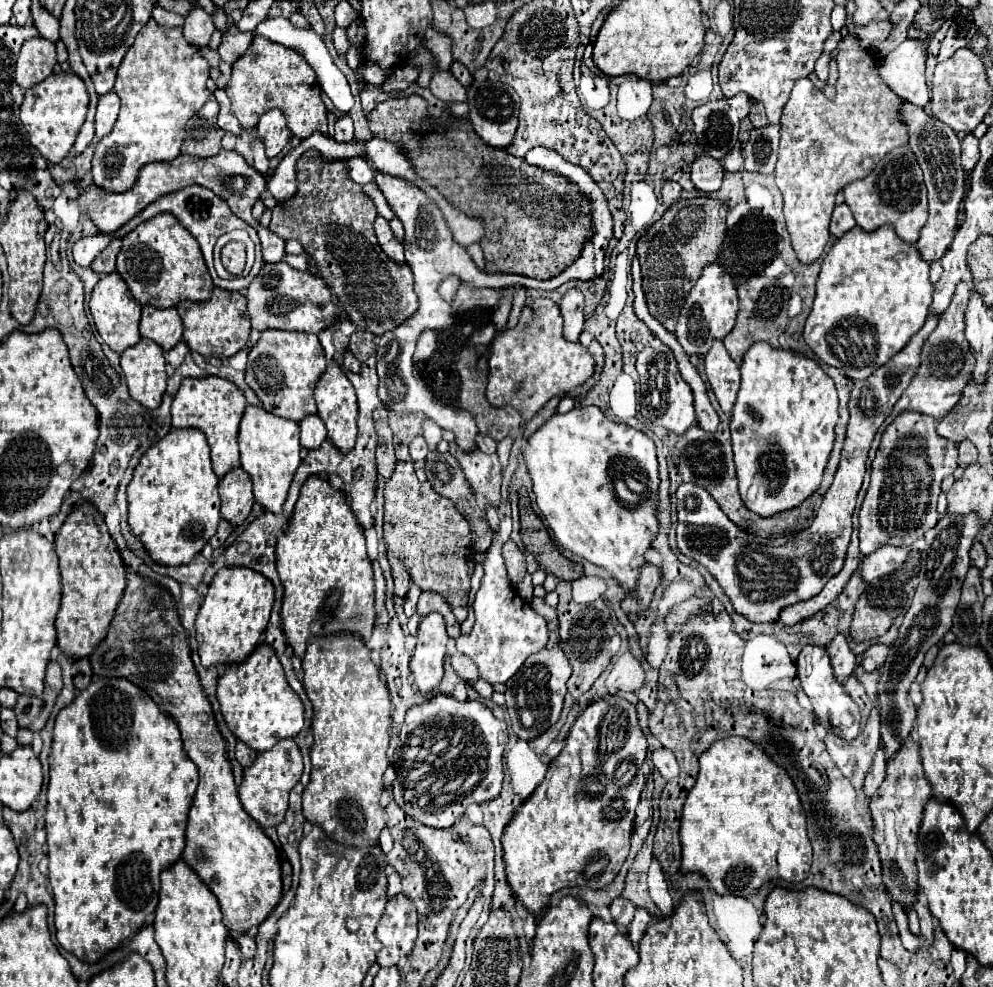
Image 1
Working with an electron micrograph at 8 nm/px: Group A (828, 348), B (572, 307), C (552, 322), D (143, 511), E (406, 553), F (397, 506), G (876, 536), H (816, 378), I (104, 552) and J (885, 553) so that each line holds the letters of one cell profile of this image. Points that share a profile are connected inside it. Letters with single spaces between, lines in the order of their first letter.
A
B
C
D
E F
G
H
I
J

